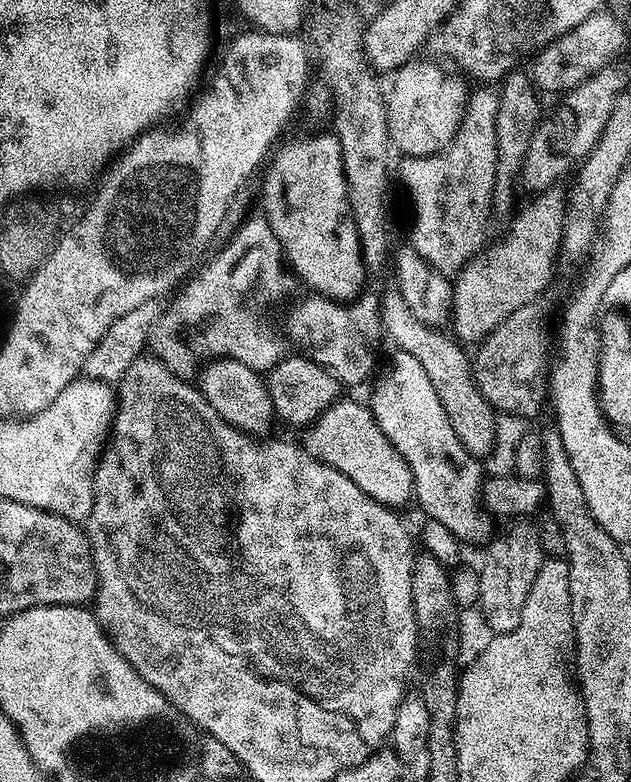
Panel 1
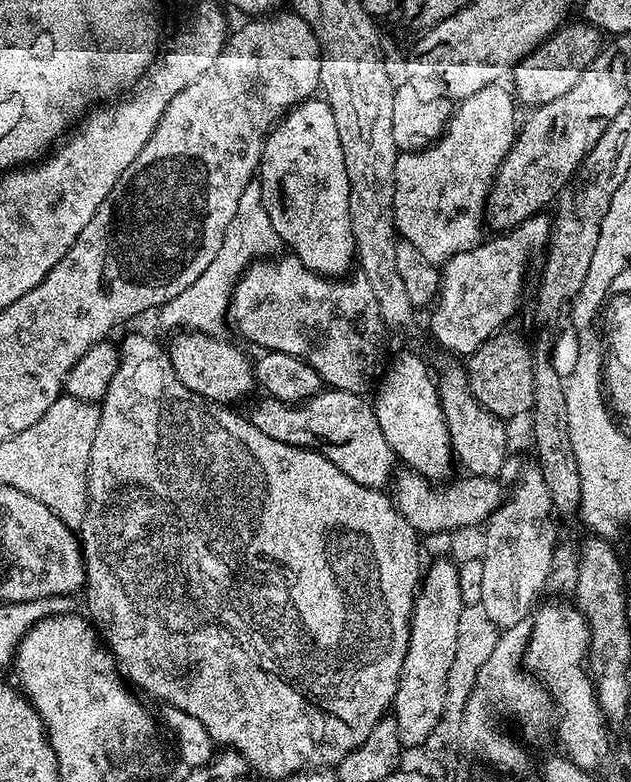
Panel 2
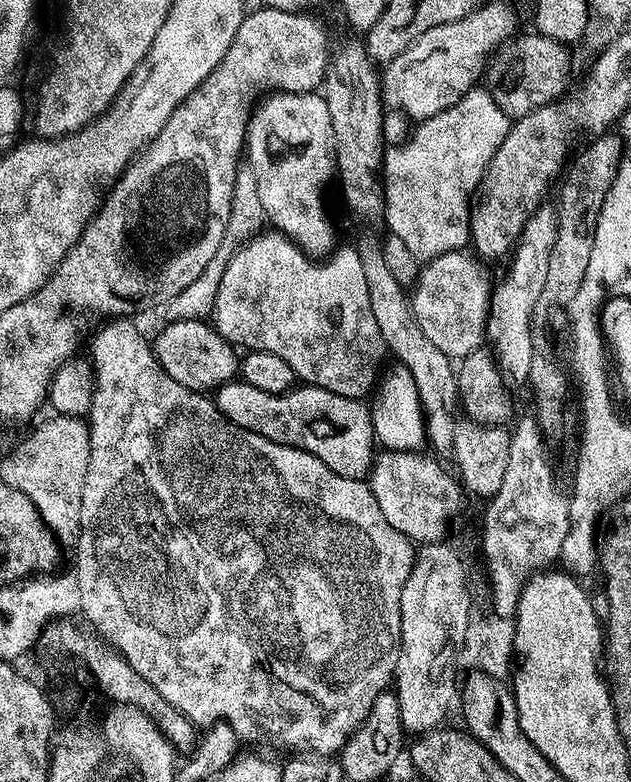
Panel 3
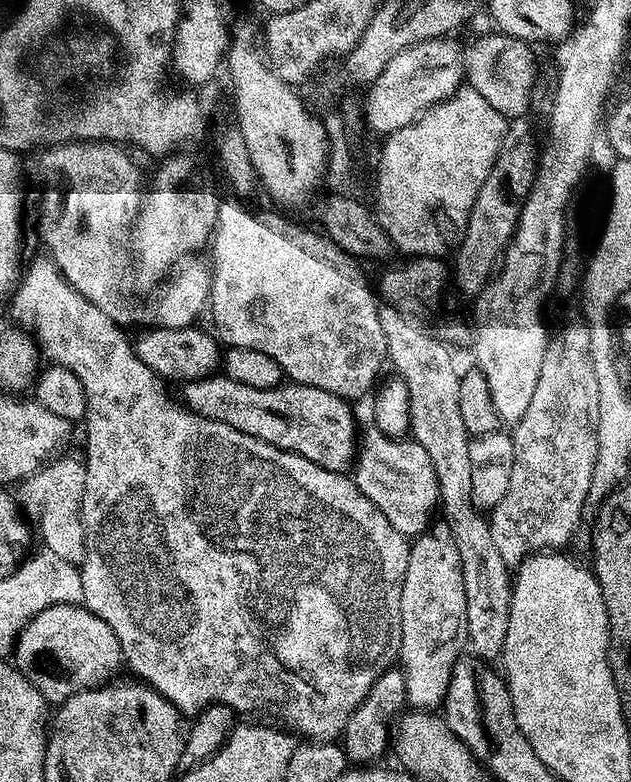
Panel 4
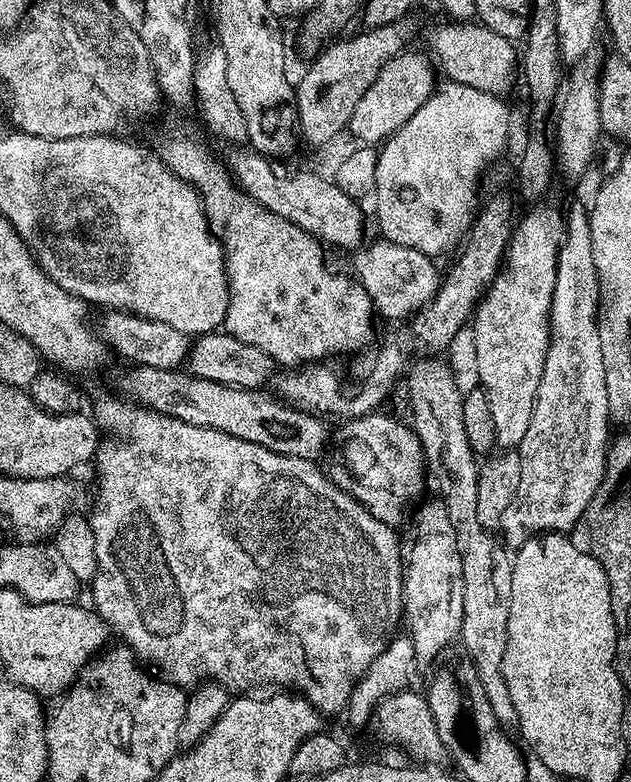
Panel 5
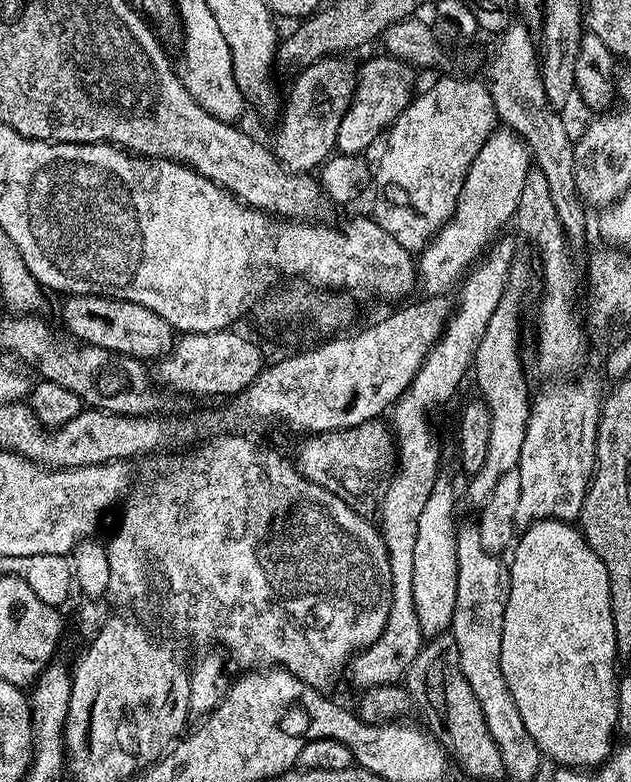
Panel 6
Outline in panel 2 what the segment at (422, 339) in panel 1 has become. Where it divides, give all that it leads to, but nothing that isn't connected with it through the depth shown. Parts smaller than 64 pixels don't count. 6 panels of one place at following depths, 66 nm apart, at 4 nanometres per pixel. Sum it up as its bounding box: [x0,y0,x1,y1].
[438,362,508,477]

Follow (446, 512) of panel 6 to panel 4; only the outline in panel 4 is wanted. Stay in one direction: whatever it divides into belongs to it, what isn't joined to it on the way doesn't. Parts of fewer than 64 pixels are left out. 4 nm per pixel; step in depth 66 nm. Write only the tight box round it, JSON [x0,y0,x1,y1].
[398,520,468,711]

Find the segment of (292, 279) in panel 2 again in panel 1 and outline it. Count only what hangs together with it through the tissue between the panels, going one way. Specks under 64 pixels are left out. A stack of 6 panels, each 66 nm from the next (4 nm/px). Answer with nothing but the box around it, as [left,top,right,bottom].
[284,294,382,384]

